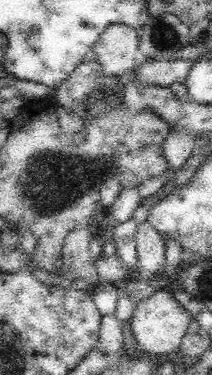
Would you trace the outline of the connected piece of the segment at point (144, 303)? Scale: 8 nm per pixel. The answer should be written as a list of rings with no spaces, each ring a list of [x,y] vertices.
[[[149,290],[147,294],[135,301],[135,308],[130,319],[131,328],[137,341],[138,349],[150,355],[173,356],[179,353],[184,335],[193,316],[173,296],[173,291]]]

